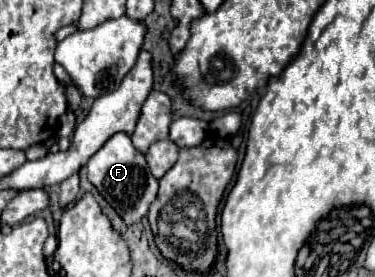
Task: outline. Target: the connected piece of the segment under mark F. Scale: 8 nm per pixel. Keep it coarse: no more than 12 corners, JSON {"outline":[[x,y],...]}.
{"outline":[[128,134],[88,162],[88,180],[132,226],[158,192]]}

